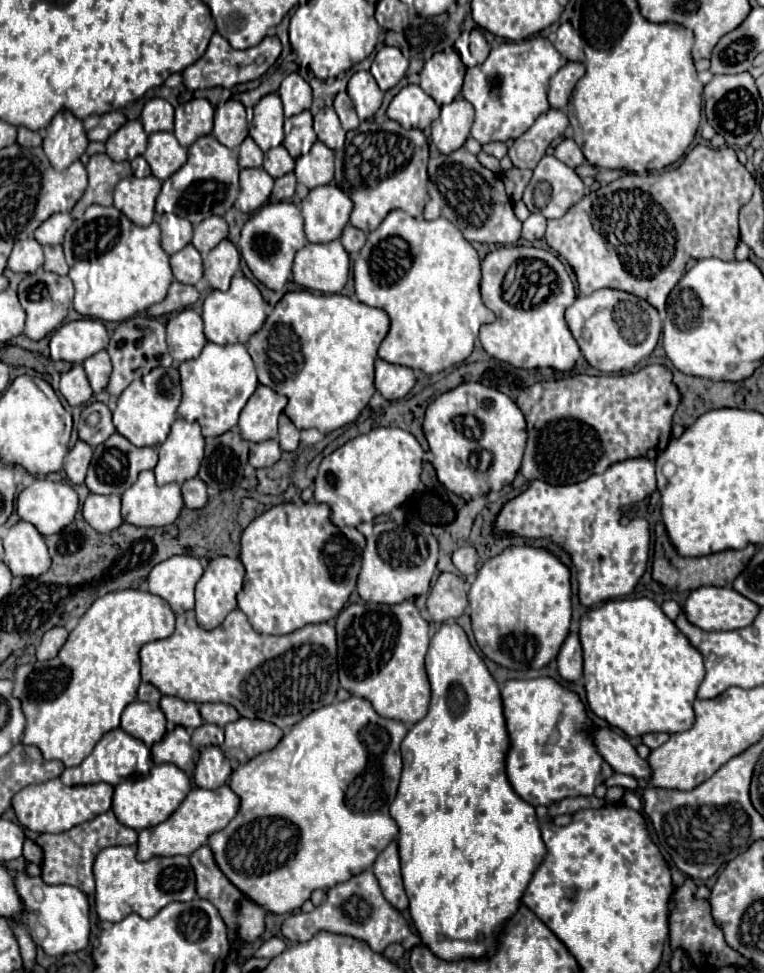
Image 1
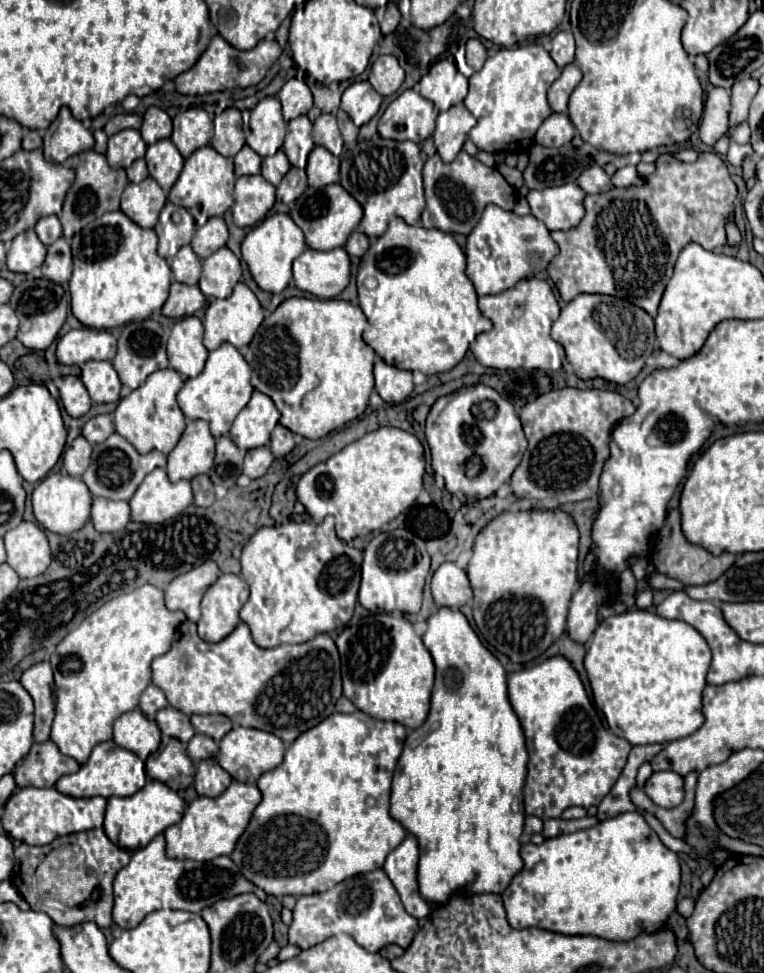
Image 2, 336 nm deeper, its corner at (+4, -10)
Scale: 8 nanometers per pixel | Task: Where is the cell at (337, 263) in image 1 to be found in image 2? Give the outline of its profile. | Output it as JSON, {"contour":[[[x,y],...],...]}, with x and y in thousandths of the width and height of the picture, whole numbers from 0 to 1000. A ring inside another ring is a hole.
{"contour":[[[449,254],[433,258],[399,256],[384,270],[384,289],[418,307],[441,305],[457,291],[459,270]]]}

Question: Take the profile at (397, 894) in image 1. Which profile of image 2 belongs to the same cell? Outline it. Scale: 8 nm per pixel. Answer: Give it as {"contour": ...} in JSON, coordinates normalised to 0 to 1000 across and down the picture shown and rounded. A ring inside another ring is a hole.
{"contour":[[[533,858],[522,871],[517,871],[501,889],[504,897],[509,899],[512,908],[517,910],[520,918],[525,920],[527,932],[543,945],[559,942],[564,936],[564,928],[559,928],[548,920],[546,910],[546,885],[548,885],[548,866],[543,858]]]}

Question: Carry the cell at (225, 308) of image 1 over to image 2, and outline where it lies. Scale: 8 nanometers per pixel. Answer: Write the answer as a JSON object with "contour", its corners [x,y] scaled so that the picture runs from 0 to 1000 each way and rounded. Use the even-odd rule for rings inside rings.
{"contour":[[[310,291],[310,295],[305,297],[305,301],[297,307],[279,307],[274,311],[268,328],[266,328],[266,336],[268,336],[266,353],[274,361],[284,359],[289,353],[302,353],[310,359],[315,359],[318,355],[323,355],[331,348],[342,330],[344,330],[344,316],[339,313],[334,301],[321,291]]]}

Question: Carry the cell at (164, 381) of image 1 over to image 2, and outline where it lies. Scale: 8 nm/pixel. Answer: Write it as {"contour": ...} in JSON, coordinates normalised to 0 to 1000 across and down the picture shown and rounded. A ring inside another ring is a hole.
{"contour":[[[219,377],[211,381],[203,381],[192,387],[187,396],[182,396],[177,402],[171,402],[166,408],[161,408],[148,422],[151,427],[151,443],[164,449],[179,464],[195,466],[198,461],[205,461],[211,466],[226,464],[226,459],[234,455],[240,441],[242,441],[242,427],[232,416],[232,404],[240,398],[237,385]]]}

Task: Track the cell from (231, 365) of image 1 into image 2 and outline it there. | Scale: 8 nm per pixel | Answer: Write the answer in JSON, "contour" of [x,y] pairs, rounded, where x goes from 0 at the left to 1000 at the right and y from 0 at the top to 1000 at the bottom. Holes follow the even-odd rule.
{"contour":[[[292,353],[287,359],[274,363],[268,379],[258,387],[242,392],[240,400],[232,406],[232,412],[234,412],[234,418],[245,431],[274,433],[276,445],[284,451],[292,445],[300,445],[305,431],[326,414],[329,404],[331,404],[331,396],[329,396],[326,373],[318,369],[318,365],[305,355]]]}

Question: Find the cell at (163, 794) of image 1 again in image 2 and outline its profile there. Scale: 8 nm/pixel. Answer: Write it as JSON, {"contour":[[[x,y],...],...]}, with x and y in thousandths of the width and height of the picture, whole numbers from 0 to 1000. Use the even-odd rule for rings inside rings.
{"contour":[[[192,803],[192,807],[171,819],[140,821],[140,836],[137,836],[135,852],[145,866],[151,866],[166,875],[179,875],[179,873],[192,871],[203,858],[208,858],[219,850],[234,846],[240,840],[240,834],[242,834],[242,825],[226,811],[221,811],[216,805]]]}

